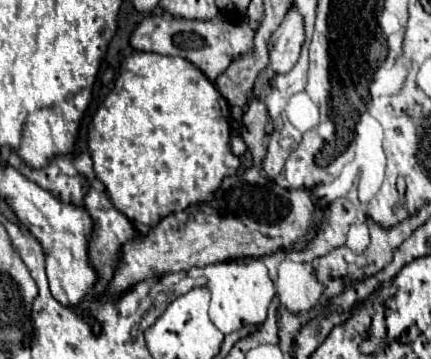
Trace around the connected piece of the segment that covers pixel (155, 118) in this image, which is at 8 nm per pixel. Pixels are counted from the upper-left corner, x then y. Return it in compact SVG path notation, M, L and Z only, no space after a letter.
M133 53L133 55L123 59L121 73L119 73L119 77L115 81L113 91L105 97L105 101L101 103L101 107L97 109L97 113L93 115L93 119L89 123L89 129L87 129L87 149L89 149L89 155L93 159L93 171L95 171L97 179L105 185L107 195L113 201L113 205L121 213L125 213L129 219L151 227L151 225L157 225L169 213L183 211L187 205L193 205L193 203L209 201L213 197L215 189L219 189L221 181L225 177L229 177L231 173L237 173L239 159L231 153L229 131L231 131L231 117L229 117L227 101L223 101L223 97L219 95L215 85L207 77L203 77L203 73L199 73L199 69L195 65L191 65L189 61L183 61L183 57L165 57L165 55L159 55L159 53Z

